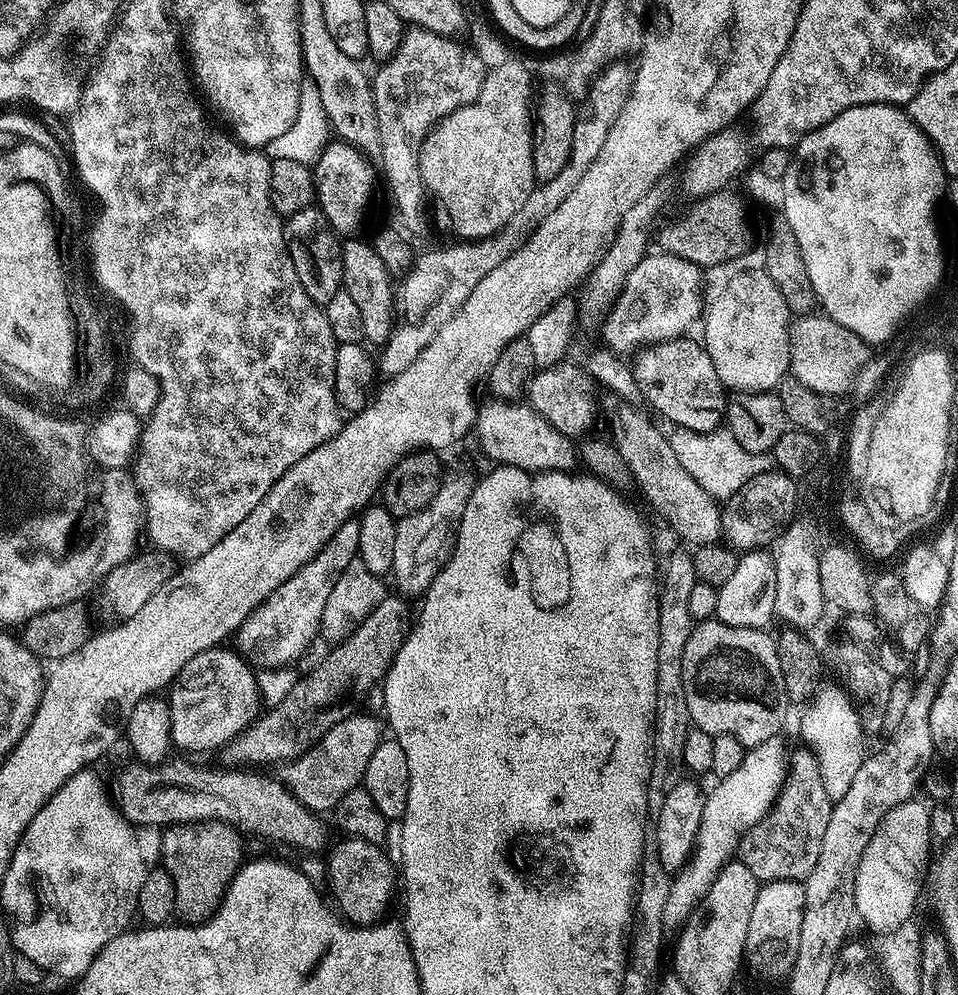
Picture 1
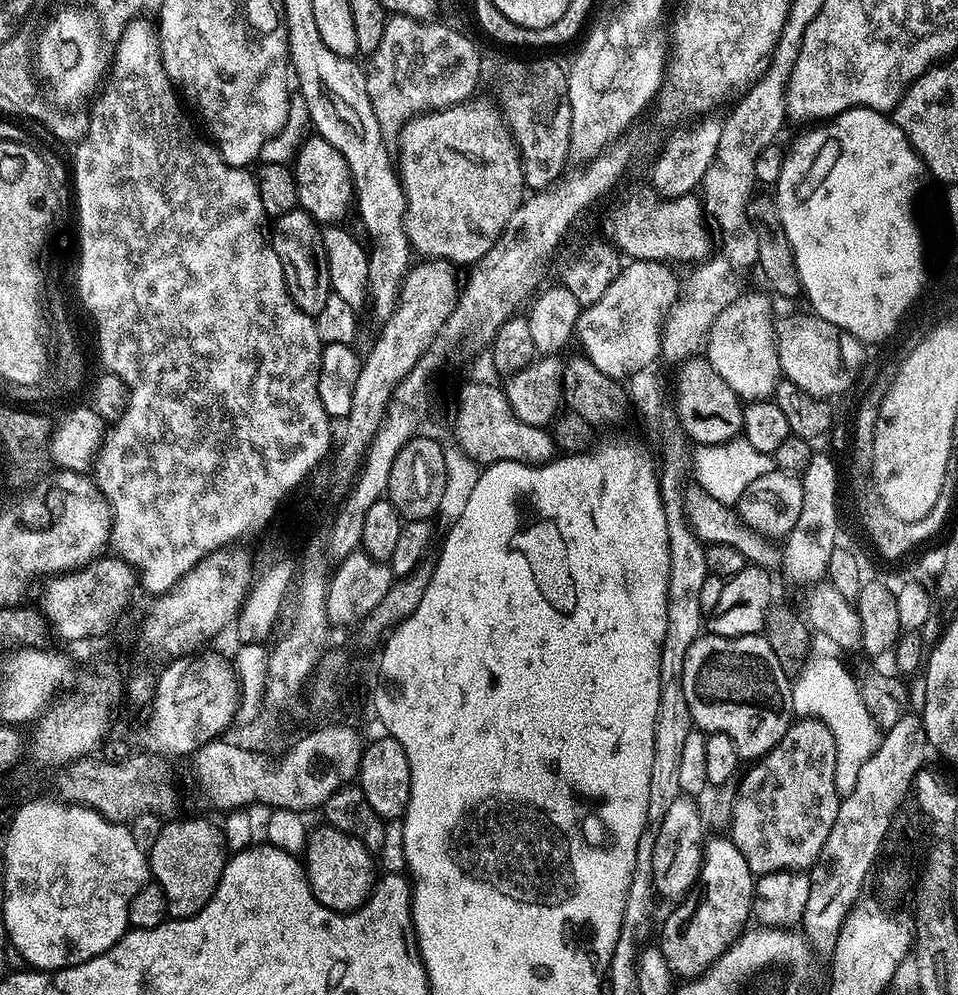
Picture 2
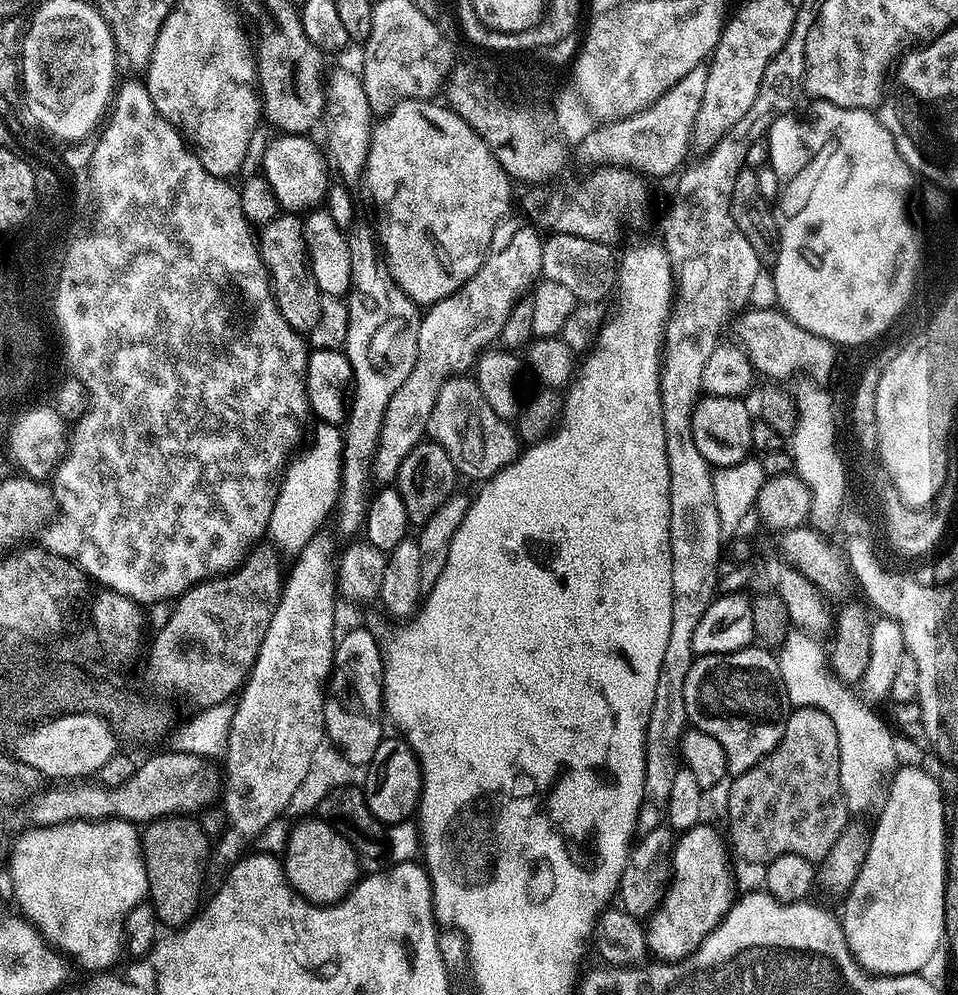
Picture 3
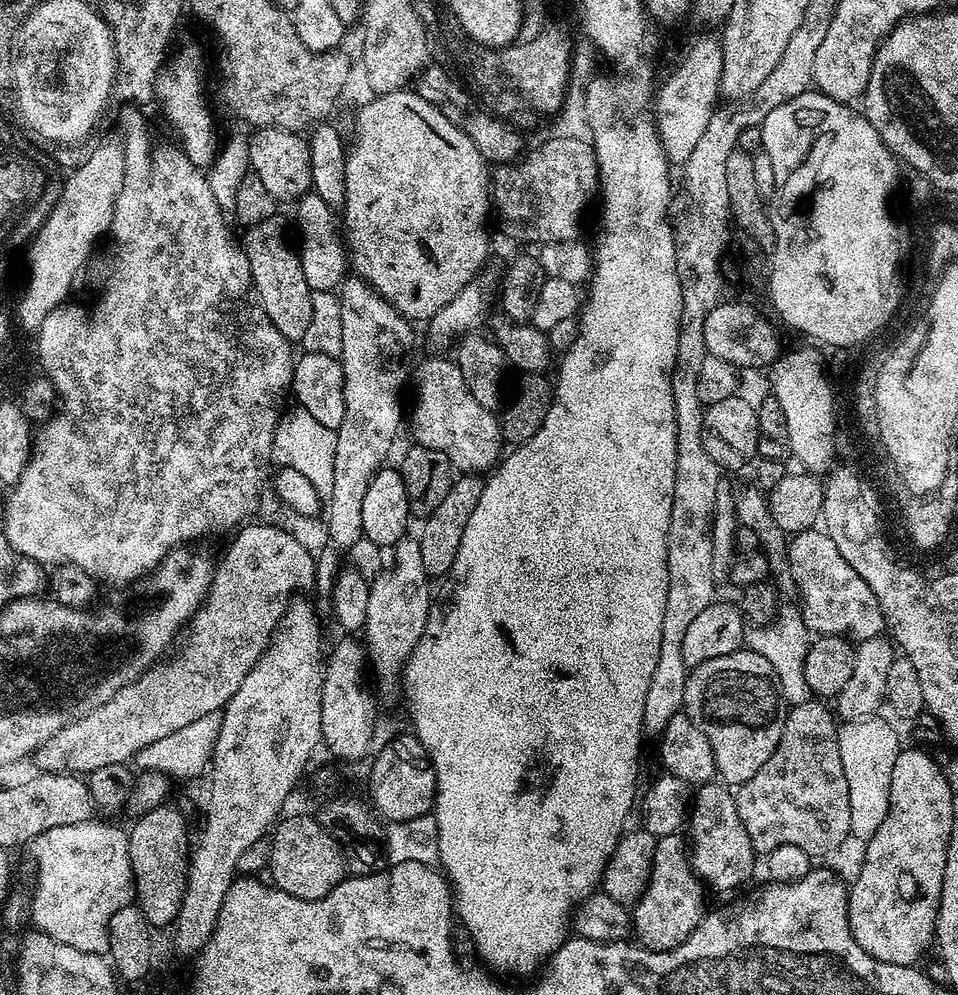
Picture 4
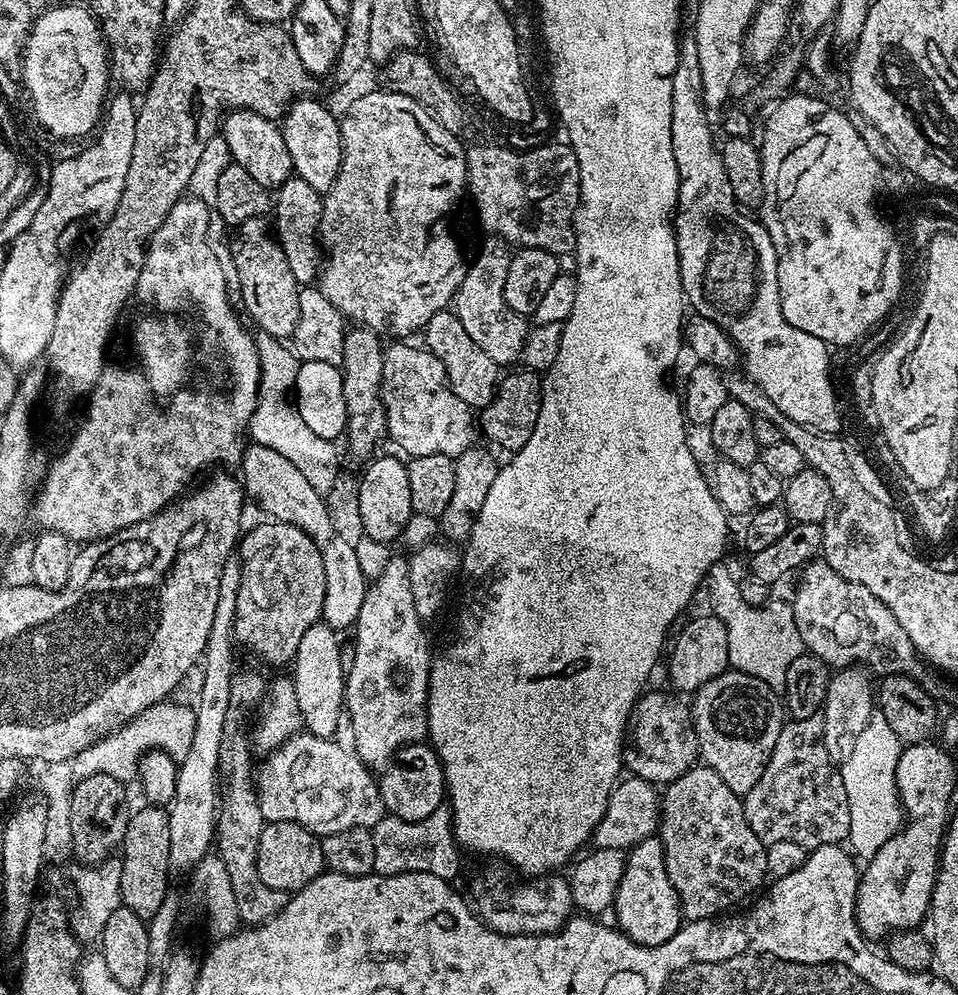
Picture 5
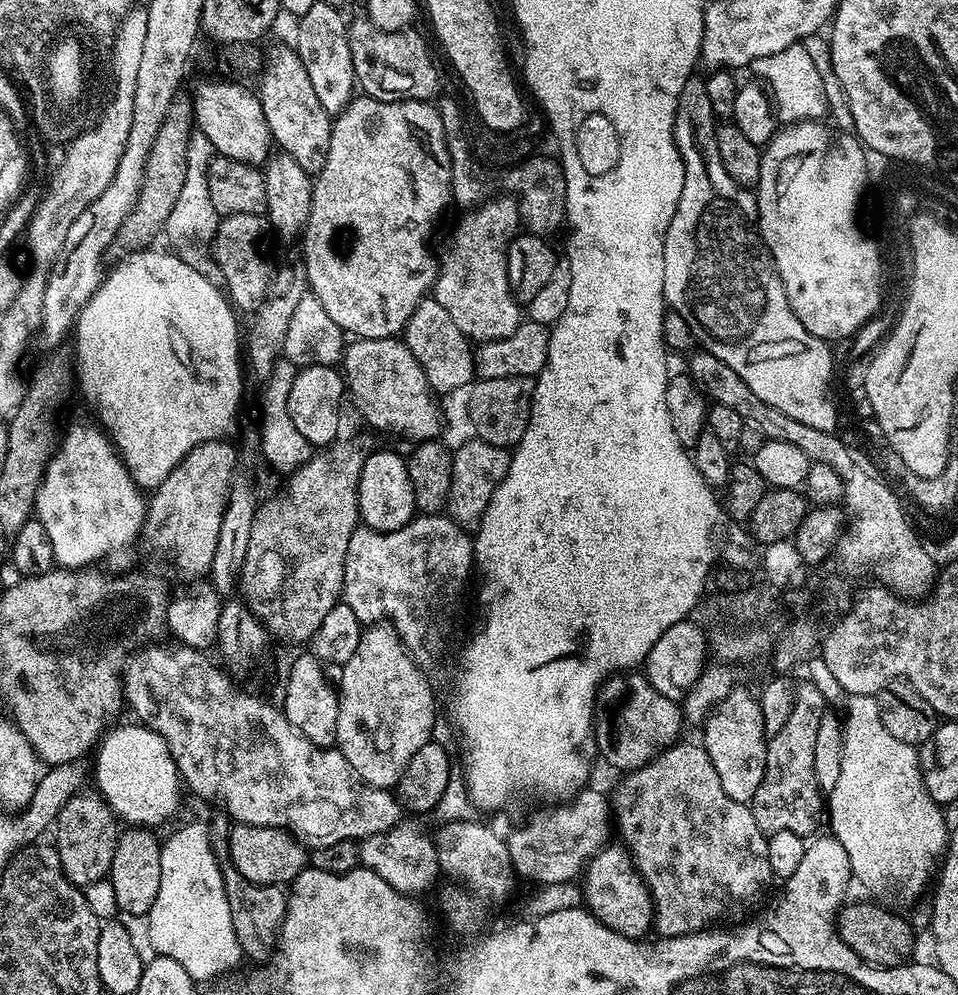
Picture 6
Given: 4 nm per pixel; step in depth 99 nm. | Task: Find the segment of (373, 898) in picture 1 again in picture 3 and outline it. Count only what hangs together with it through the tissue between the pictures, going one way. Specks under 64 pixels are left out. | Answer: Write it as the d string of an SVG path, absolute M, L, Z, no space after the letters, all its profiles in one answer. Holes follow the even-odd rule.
M319 818L297 819L291 825L288 844L284 848L282 863L288 885L297 896L309 904L337 904L351 892L357 880L361 879L360 860L351 840L336 828L331 828Z

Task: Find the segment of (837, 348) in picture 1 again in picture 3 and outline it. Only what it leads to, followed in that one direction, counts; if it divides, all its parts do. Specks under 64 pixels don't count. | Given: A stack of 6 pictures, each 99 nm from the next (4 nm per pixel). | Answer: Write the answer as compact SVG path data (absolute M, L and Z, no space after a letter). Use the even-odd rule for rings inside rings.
M764 308L745 311L739 317L737 339L741 347L751 360L753 369L767 379L784 382L790 376L790 370L808 370L814 378L818 378L818 386L824 386L824 378L832 366L832 350L826 341L819 336L810 336L808 329L804 332L797 327L794 320L790 319L779 308Z

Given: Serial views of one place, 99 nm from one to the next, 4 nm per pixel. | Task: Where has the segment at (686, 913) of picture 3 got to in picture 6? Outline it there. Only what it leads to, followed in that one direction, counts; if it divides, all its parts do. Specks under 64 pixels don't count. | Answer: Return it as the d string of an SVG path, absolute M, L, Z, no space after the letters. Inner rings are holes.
M612 842L588 861L582 873L582 900L587 911L602 921L607 928L631 940L639 941L654 928L652 895L644 885L632 854L619 843Z

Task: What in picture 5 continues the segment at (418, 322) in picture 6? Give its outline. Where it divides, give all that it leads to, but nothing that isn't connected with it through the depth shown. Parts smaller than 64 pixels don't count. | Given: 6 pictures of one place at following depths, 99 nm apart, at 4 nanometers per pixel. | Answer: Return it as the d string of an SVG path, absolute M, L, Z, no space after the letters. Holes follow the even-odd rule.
M445 310L434 314L434 318L430 318L430 322L422 329L423 336L428 343L425 344L427 351L432 352L434 358L442 362L442 366L446 366L446 376L458 398L462 398L462 402L466 402L473 410L487 406L494 398L496 385L502 379L501 365L496 364L494 358L489 358L475 344L474 338L466 334L466 329L462 327L462 322L457 318L455 311Z

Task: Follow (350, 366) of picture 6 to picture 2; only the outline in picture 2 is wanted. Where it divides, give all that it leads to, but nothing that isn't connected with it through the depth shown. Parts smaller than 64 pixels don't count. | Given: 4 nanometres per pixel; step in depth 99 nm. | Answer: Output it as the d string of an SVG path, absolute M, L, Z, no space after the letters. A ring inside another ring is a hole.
M468 384L456 400L456 417L452 420L456 444L480 466L498 462L546 464L557 455L556 443L547 427L539 428L522 422L510 410L503 387L492 384Z

